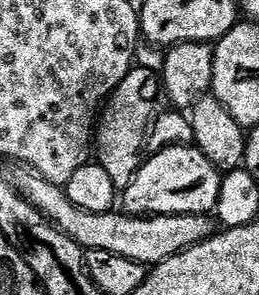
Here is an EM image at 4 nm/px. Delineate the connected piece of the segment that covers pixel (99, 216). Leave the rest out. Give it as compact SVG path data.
M22 169L16 178L18 192L42 214L47 221L59 227L65 235L72 237L86 251L104 249L108 253L116 253L120 257L128 257L128 261L142 263L147 269L163 263L168 257L195 247L215 234L216 223L210 215L152 215L135 217L119 213L111 209L104 213L86 211L80 205L72 205L68 201L65 190L52 181L37 175L35 171Z

